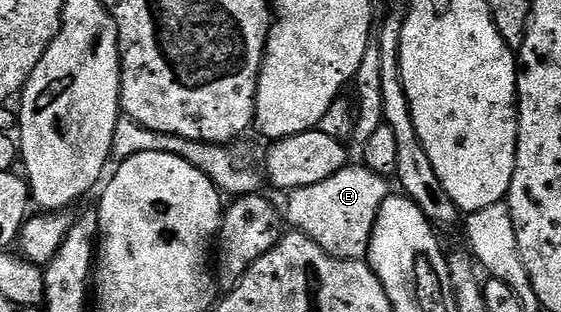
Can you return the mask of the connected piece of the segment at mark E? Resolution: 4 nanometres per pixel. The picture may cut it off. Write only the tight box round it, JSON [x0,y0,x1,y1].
[285,166,389,260]

